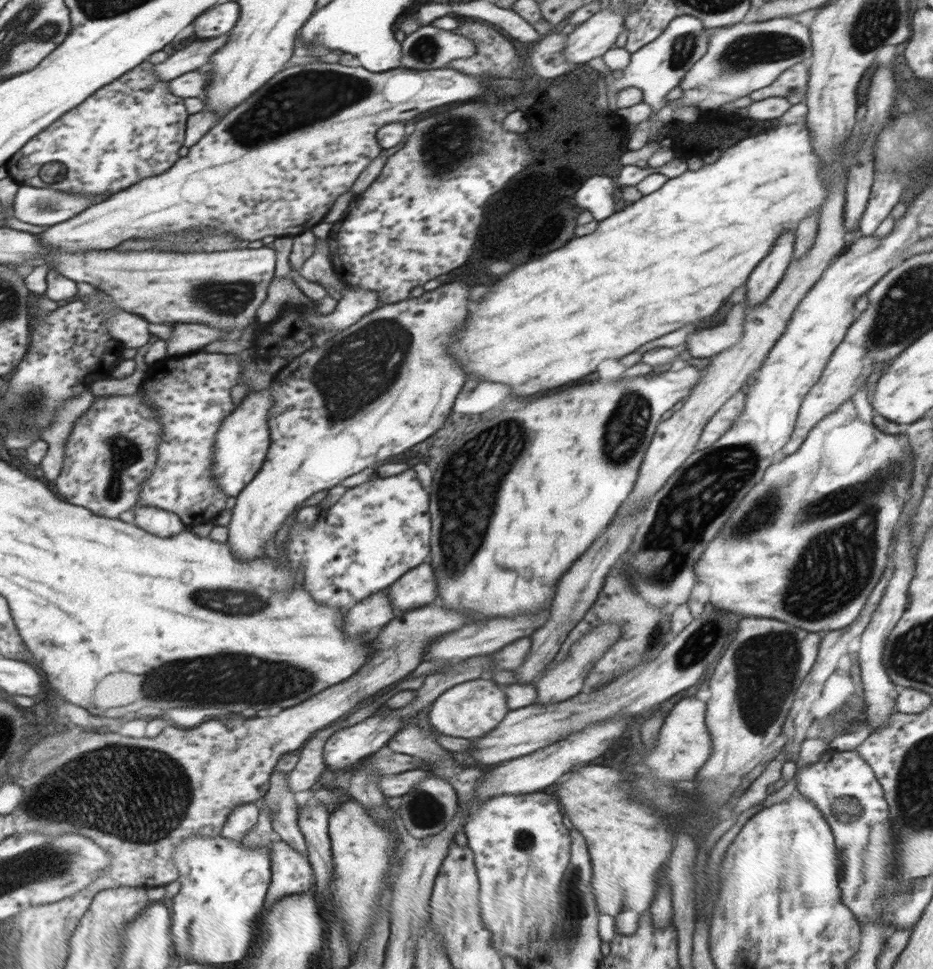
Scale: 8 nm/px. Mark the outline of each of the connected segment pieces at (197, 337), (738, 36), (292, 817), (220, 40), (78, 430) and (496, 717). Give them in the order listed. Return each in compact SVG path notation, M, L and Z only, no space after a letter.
M176 323L172 328L170 339L166 339L166 356L193 354L196 350L210 346L210 342L220 341L220 338L224 337L226 332L218 328L210 328L206 324Z
M778 17L755 23L740 21L728 27L718 27L711 36L706 54L680 81L683 96L675 100L679 106L694 106L700 110L719 110L723 104L772 84L785 70L799 62L809 62L813 53L811 34L794 17Z
M274 769L270 777L270 788L264 797L264 802L258 804L266 813L272 815L272 827L282 842L288 843L301 855L307 854L307 846L297 824L298 805L294 793L289 787L289 773Z
M229 34L219 37L192 41L182 50L174 52L162 63L153 64L153 69L159 79L171 81L178 76L200 69L210 62L211 56L229 42Z
M141 393L96 398L90 410L80 416L72 428L72 434L66 442L66 466L54 482L56 490L76 506L86 506L88 510L94 510L94 514L118 519L122 512L131 510L132 506L137 504L141 494L140 488L156 470L160 460L158 448L164 440L162 434L164 423L161 422L160 415L154 407L146 404Z
M480 678L472 682L457 684L446 690L438 700L435 699L430 710L430 724L438 730L438 734L456 738L476 739L492 732L508 714L504 687L492 678Z

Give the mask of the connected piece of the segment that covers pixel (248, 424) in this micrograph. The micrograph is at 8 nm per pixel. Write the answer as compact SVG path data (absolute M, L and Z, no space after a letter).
M270 387L262 394L249 394L224 421L214 445L213 476L227 495L236 496L253 480L265 463L266 454L271 443L268 426L269 412L274 406Z

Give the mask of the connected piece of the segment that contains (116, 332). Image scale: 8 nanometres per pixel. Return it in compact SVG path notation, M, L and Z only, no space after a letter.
M119 310L106 321L106 326L109 326L109 334L122 342L122 346L126 349L139 349L147 344L151 337L148 324L149 322L140 315L124 310Z

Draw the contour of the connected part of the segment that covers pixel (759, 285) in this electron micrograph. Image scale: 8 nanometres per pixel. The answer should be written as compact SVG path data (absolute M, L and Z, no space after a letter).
M792 232L782 234L778 238L776 246L772 248L770 256L766 256L766 260L762 260L754 268L754 272L750 274L750 278L746 282L746 288L748 288L748 294L745 295L747 310L762 304L774 292L793 260L795 239Z

